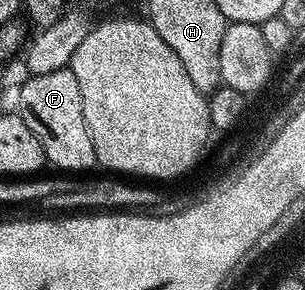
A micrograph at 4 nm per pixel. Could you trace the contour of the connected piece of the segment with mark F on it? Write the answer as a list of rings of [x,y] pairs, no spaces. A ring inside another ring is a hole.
[[[70,68],[48,71],[48,75],[30,75],[25,78],[18,93],[17,116],[36,135],[42,148],[42,156],[58,169],[67,169],[67,174],[78,175],[85,169],[95,168],[92,135],[84,123],[84,107],[80,99],[80,83]]]

